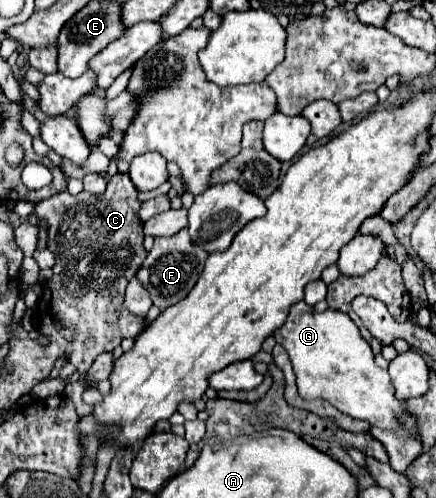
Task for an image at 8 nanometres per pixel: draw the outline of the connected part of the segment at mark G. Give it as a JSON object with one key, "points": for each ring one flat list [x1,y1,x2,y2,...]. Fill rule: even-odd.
{"points":[[296,302,290,308,286,324,276,330,274,338,286,348,292,360,298,394,302,398,328,400,340,412,366,420,370,426,382,430,404,428,412,438,420,438,418,420,408,412,406,400,396,398,388,372,374,364,374,354,368,342,362,338,358,326,348,314,330,308,318,314,306,302]]}

